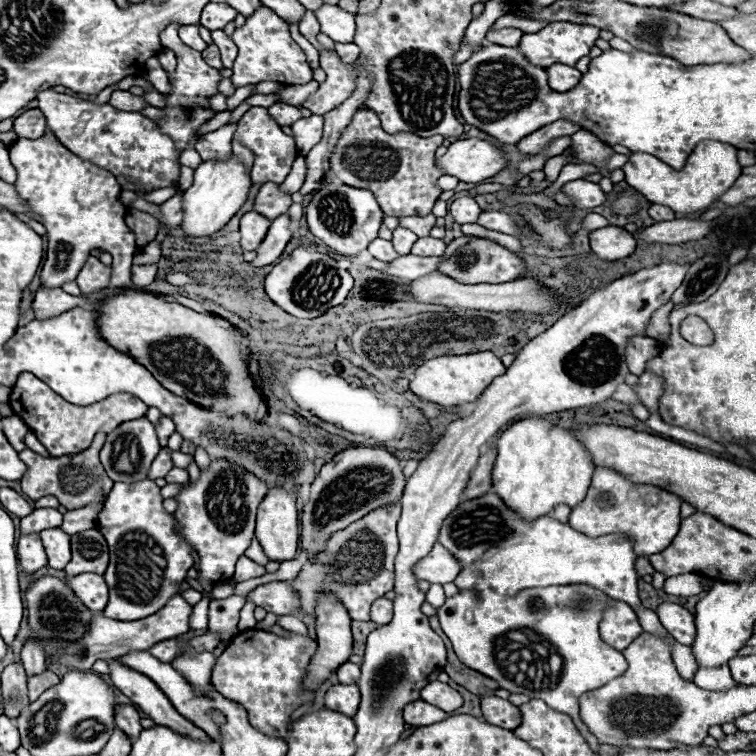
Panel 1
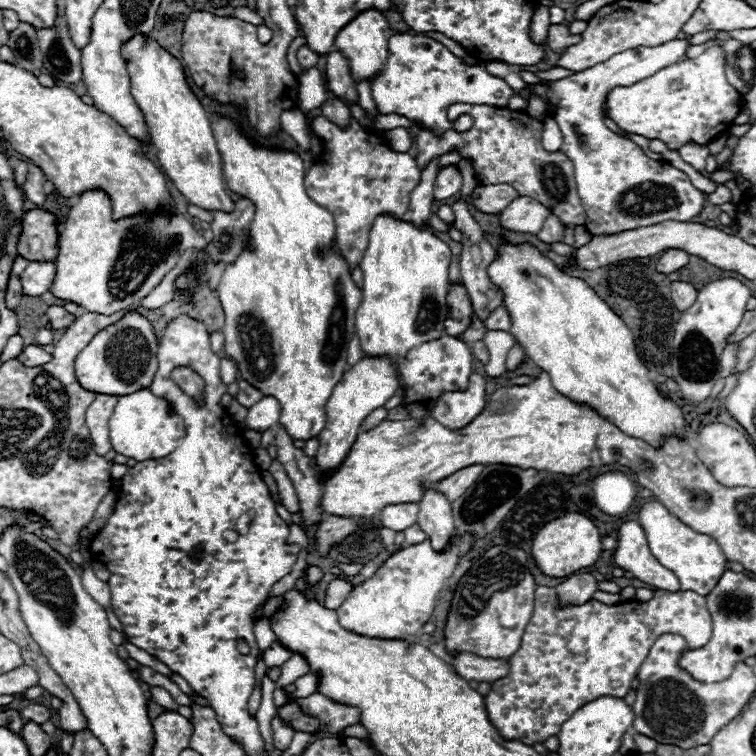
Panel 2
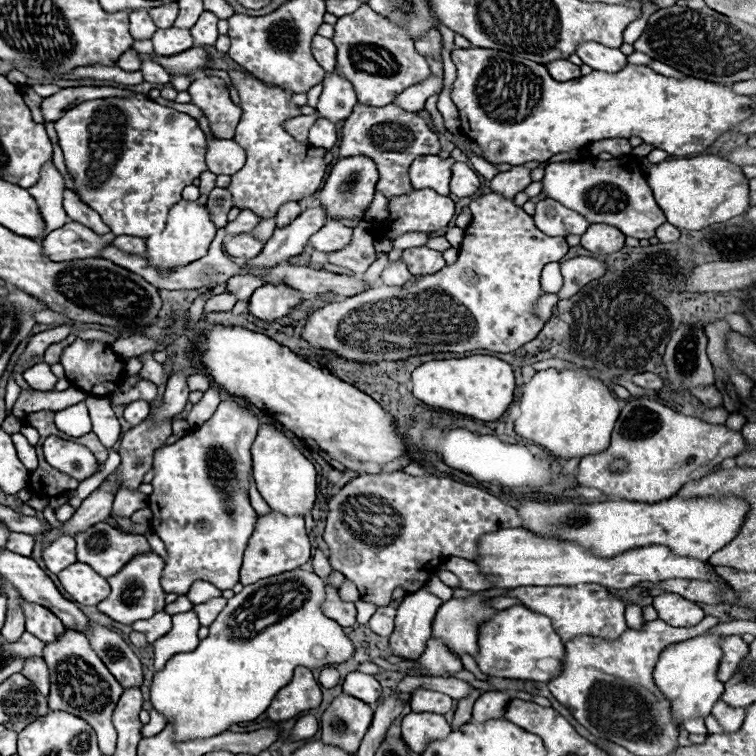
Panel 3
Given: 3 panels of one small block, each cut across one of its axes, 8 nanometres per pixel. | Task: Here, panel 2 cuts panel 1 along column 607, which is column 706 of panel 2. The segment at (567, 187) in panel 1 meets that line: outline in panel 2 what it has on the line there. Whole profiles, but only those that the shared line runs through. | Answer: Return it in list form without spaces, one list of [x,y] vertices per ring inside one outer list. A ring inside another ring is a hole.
[[[718,184],[718,186],[716,186],[716,190],[714,190],[712,194],[708,194],[708,196],[706,196],[706,200],[708,200],[710,204],[726,204],[726,202],[730,202],[730,200],[732,200],[732,194],[730,194],[730,190],[728,190],[726,186]]]

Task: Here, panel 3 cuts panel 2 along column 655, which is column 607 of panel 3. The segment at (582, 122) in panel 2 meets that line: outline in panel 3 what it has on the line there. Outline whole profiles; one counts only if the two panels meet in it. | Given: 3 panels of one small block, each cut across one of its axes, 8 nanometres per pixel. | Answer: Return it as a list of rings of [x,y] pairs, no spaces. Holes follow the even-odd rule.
[[[584,42],[578,46],[576,54],[582,58],[584,64],[588,64],[592,70],[614,74],[622,70],[626,62],[626,54],[622,54],[618,48],[608,48],[598,42]],[[632,154],[612,160],[590,158],[584,162],[548,164],[542,178],[542,194],[544,198],[552,198],[562,206],[568,206],[570,210],[582,214],[590,224],[610,224],[620,228],[626,236],[638,240],[652,238],[656,226],[666,222],[664,212],[654,202],[640,162]]]

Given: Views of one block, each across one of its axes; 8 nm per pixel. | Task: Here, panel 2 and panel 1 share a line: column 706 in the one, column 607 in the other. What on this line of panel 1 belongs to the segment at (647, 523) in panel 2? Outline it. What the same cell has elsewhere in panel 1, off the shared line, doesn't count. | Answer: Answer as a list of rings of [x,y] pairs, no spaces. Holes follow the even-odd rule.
[[[492,492],[472,498],[472,502],[462,502],[452,510],[452,514],[444,518],[438,542],[462,564],[462,570],[454,580],[460,590],[494,588],[512,596],[526,588],[590,584],[610,598],[630,604],[634,610],[640,608],[638,574],[634,570],[636,554],[626,536],[608,534],[588,538],[552,516],[526,522]]]

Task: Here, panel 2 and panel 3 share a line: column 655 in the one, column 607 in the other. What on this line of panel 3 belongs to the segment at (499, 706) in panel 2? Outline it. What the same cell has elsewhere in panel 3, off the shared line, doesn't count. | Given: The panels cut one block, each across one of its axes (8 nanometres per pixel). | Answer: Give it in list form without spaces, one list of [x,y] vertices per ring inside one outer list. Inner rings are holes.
[[[578,584],[572,588],[570,586],[554,586],[554,588],[532,586],[532,588],[512,590],[506,596],[516,596],[532,612],[548,616],[562,644],[578,636],[594,636],[594,638],[612,642],[612,640],[618,640],[628,630],[624,622],[624,604],[616,600],[608,590],[604,590],[604,586],[599,584]]]

